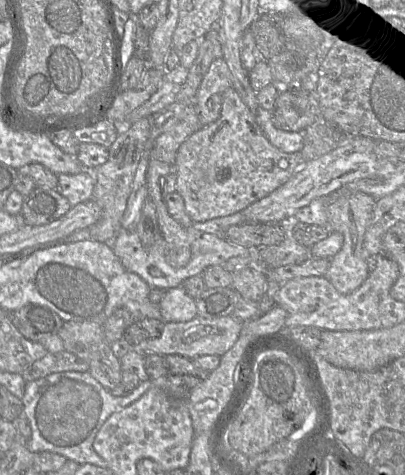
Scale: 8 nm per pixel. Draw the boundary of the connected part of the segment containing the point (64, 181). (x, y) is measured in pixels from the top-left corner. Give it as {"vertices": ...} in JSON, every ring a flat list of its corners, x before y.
{"vertices":[[82,170,78,174,59,174,57,190,68,199,72,207,92,199,95,179,93,171]]}

